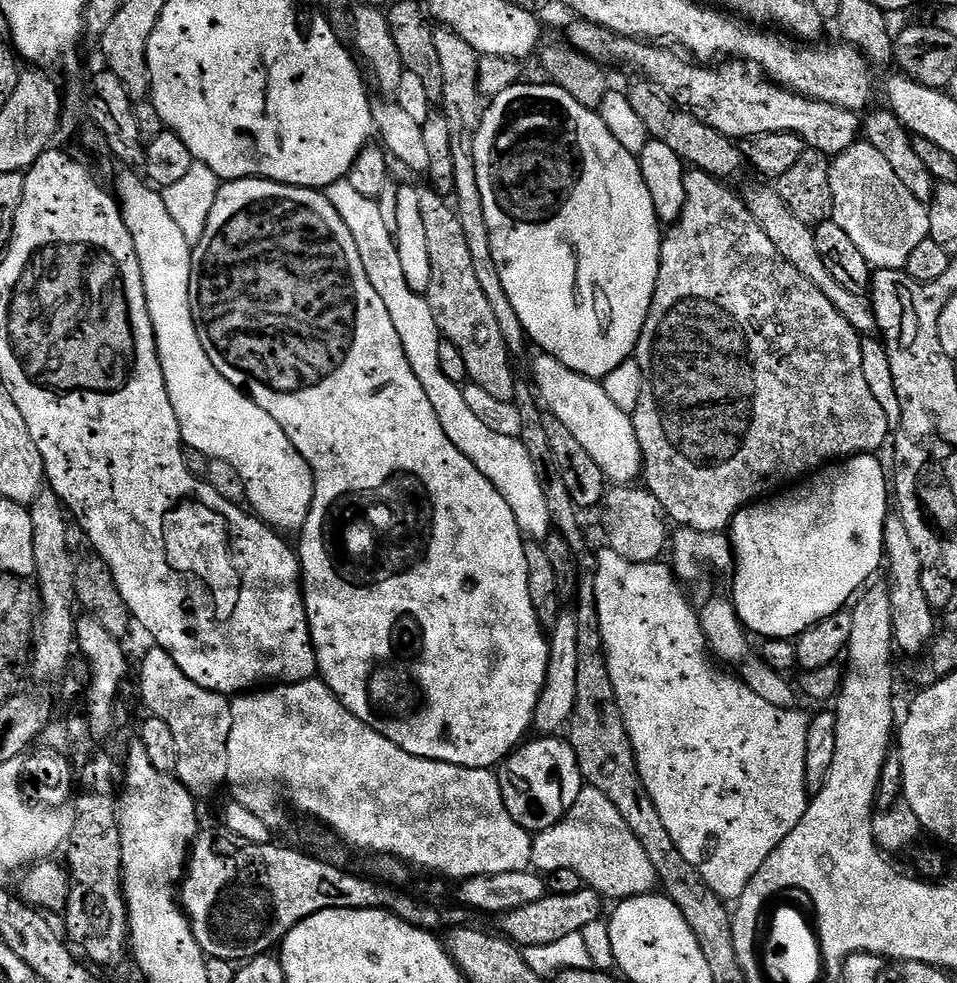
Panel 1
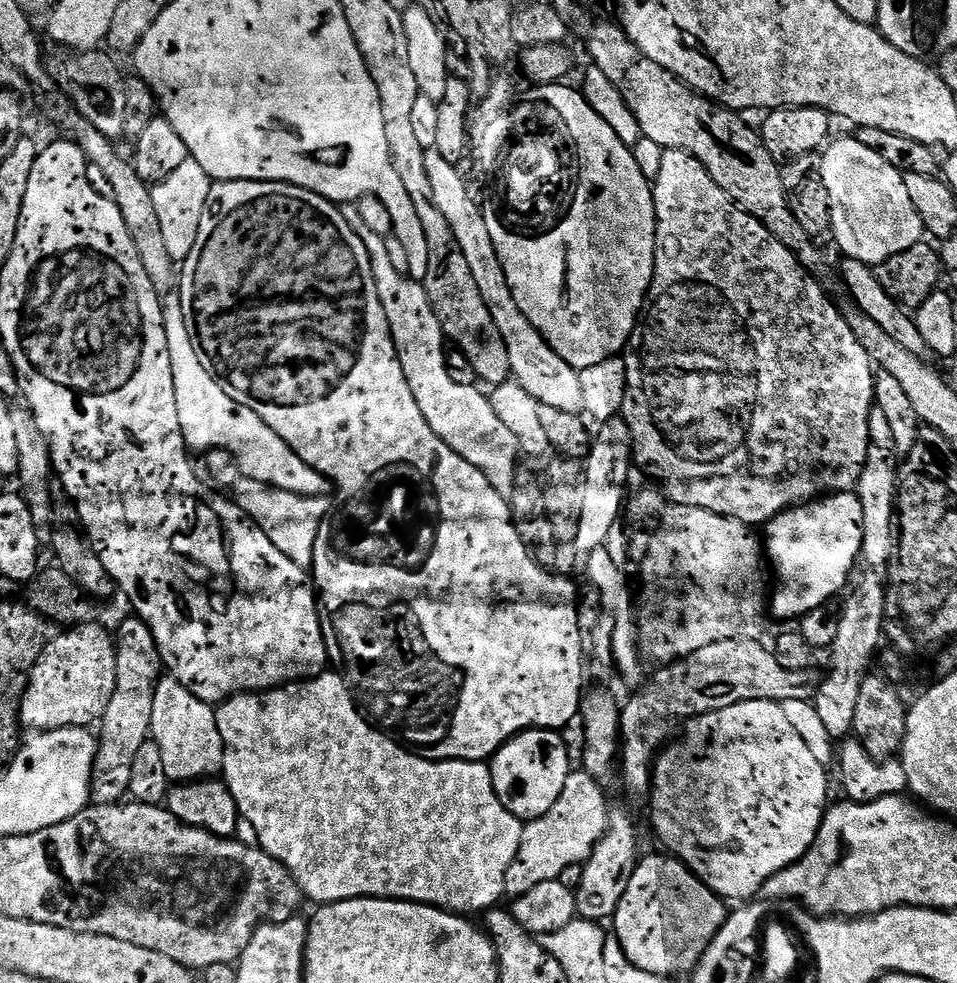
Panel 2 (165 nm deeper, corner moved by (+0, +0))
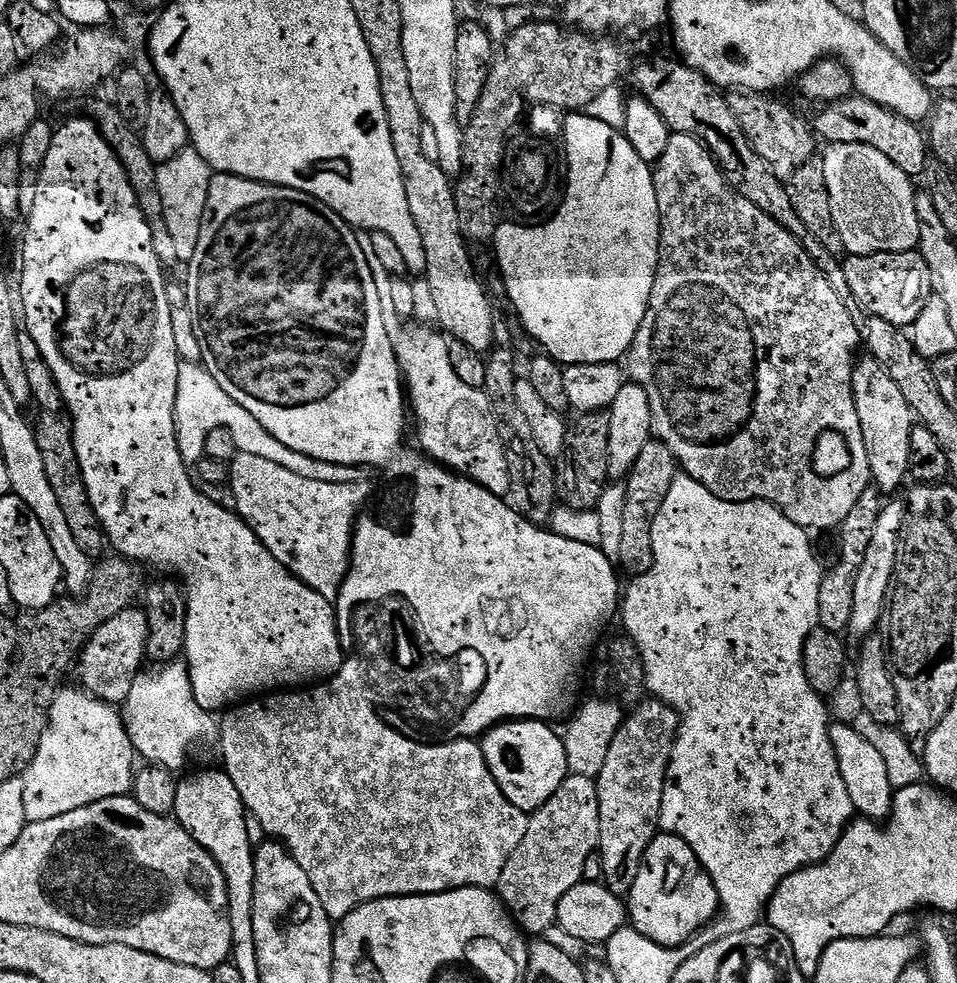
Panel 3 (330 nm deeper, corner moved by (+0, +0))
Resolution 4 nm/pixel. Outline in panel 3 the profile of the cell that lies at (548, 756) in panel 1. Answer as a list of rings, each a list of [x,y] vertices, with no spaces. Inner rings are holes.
[[[514,720],[496,725],[482,737],[486,766],[490,770],[490,774],[494,774],[502,794],[506,794],[506,798],[514,806],[518,806],[523,812],[529,814],[537,812],[570,775],[561,733],[559,731],[556,733],[552,728],[555,727],[551,723],[542,720]]]

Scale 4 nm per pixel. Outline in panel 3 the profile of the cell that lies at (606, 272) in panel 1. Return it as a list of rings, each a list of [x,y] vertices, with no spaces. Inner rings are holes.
[[[568,114],[562,123],[568,127],[568,152],[572,152],[572,192],[567,200],[564,212],[546,230],[540,232],[523,232],[514,225],[496,229],[494,245],[496,256],[500,259],[500,272],[504,275],[504,288],[508,291],[508,300],[514,311],[520,315],[524,328],[541,344],[543,351],[561,365],[569,364],[615,364],[623,361],[632,347],[638,334],[638,326],[642,326],[642,318],[646,318],[646,310],[650,302],[650,290],[654,290],[656,267],[660,261],[660,211],[658,198],[652,181],[653,169],[642,158],[638,158],[638,150],[630,146],[630,142],[618,128],[606,126],[606,122],[598,122],[587,114]]]

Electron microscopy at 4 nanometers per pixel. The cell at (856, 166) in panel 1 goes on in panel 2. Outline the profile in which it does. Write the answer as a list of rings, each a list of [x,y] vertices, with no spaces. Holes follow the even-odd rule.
[[[855,138],[833,139],[822,152],[822,178],[830,194],[832,240],[845,257],[873,266],[925,239],[924,223],[910,202],[904,173]]]

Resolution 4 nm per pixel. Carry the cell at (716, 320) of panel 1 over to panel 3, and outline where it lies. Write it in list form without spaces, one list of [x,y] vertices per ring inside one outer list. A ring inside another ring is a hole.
[[[681,132],[669,135],[666,154],[656,161],[652,181],[660,211],[660,261],[656,267],[654,290],[650,290],[646,318],[642,318],[642,326],[638,326],[638,334],[628,349],[626,372],[631,383],[642,386],[642,390],[646,390],[646,398],[650,398],[653,437],[663,442],[670,454],[674,454],[681,473],[694,478],[706,486],[710,494],[726,502],[765,500],[780,508],[790,522],[813,533],[824,532],[827,528],[839,529],[846,514],[850,514],[858,498],[862,498],[872,484],[866,442],[862,442],[862,426],[858,422],[852,393],[852,370],[856,348],[861,347],[860,335],[844,300],[834,294],[834,286],[830,286],[828,277],[820,273],[806,250],[781,224],[774,222],[770,214],[758,210],[754,202],[742,198],[742,194],[728,185],[715,158],[694,138]],[[823,432],[828,432],[828,440],[820,440]]]

